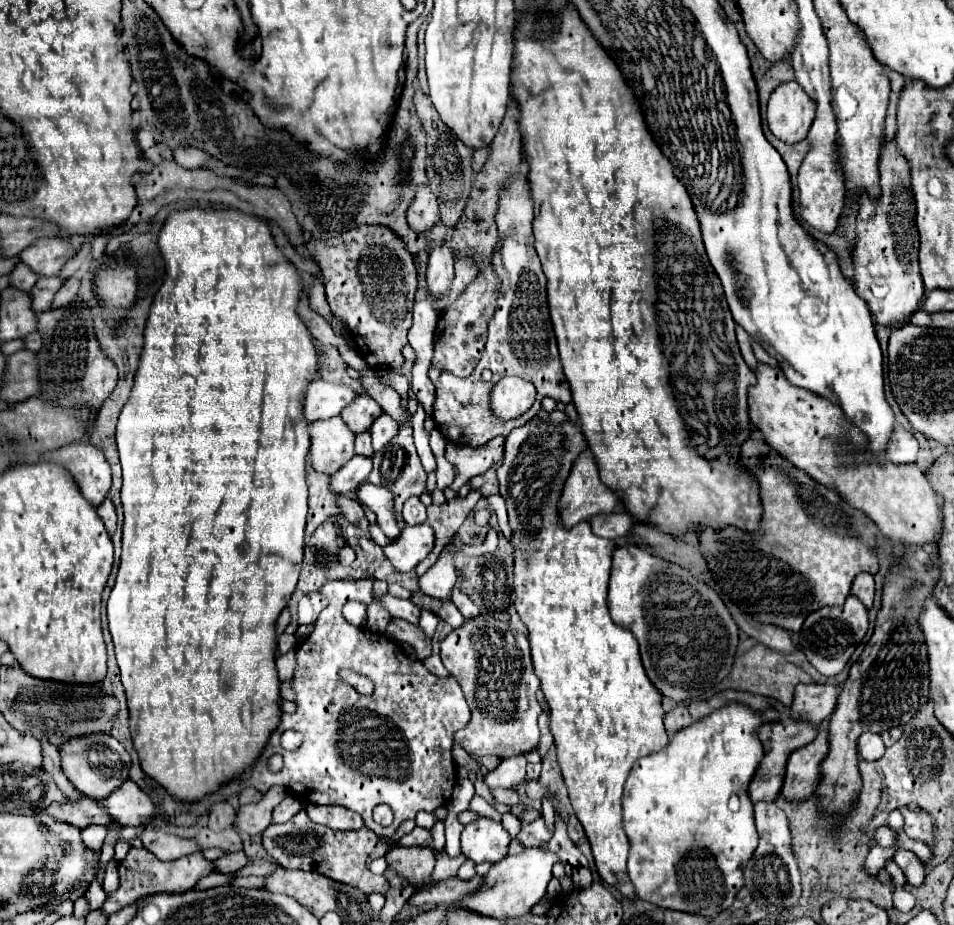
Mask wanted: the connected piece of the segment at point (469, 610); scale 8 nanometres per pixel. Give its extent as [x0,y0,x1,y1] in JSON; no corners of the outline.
[452,584,480,620]

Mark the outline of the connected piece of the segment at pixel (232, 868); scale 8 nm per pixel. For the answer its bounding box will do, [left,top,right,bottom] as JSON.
[216,850,248,874]

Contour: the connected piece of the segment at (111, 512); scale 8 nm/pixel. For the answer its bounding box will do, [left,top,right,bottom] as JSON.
[98,498,116,536]

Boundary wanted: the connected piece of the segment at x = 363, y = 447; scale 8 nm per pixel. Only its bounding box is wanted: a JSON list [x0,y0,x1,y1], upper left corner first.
[356,430,374,456]

